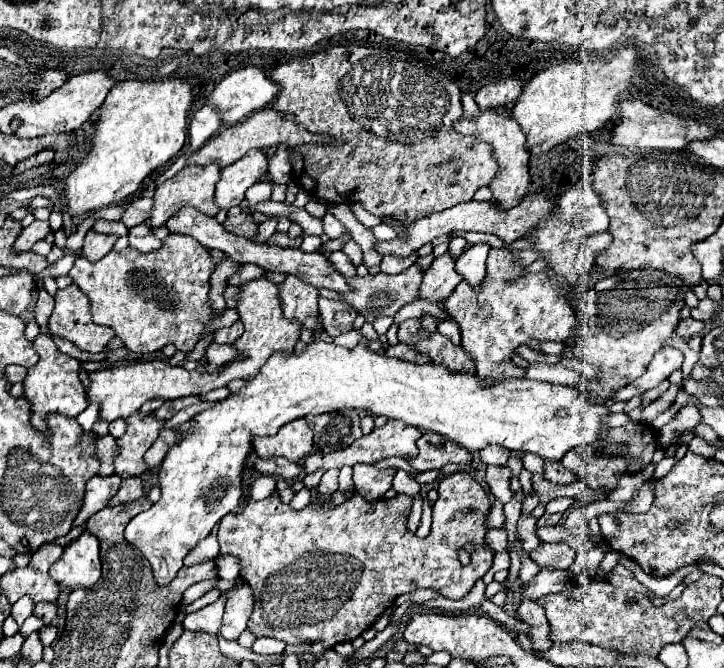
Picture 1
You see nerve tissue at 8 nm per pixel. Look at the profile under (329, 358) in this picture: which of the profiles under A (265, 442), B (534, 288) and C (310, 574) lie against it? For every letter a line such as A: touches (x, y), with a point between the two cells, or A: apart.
A: touches (276, 432)
B: touches (509, 378)
C: touches (223, 517)

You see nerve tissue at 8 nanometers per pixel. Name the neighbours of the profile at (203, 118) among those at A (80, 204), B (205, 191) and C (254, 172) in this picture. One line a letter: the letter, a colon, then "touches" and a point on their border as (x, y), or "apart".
A: touches (187, 128)
B: apart
C: apart

